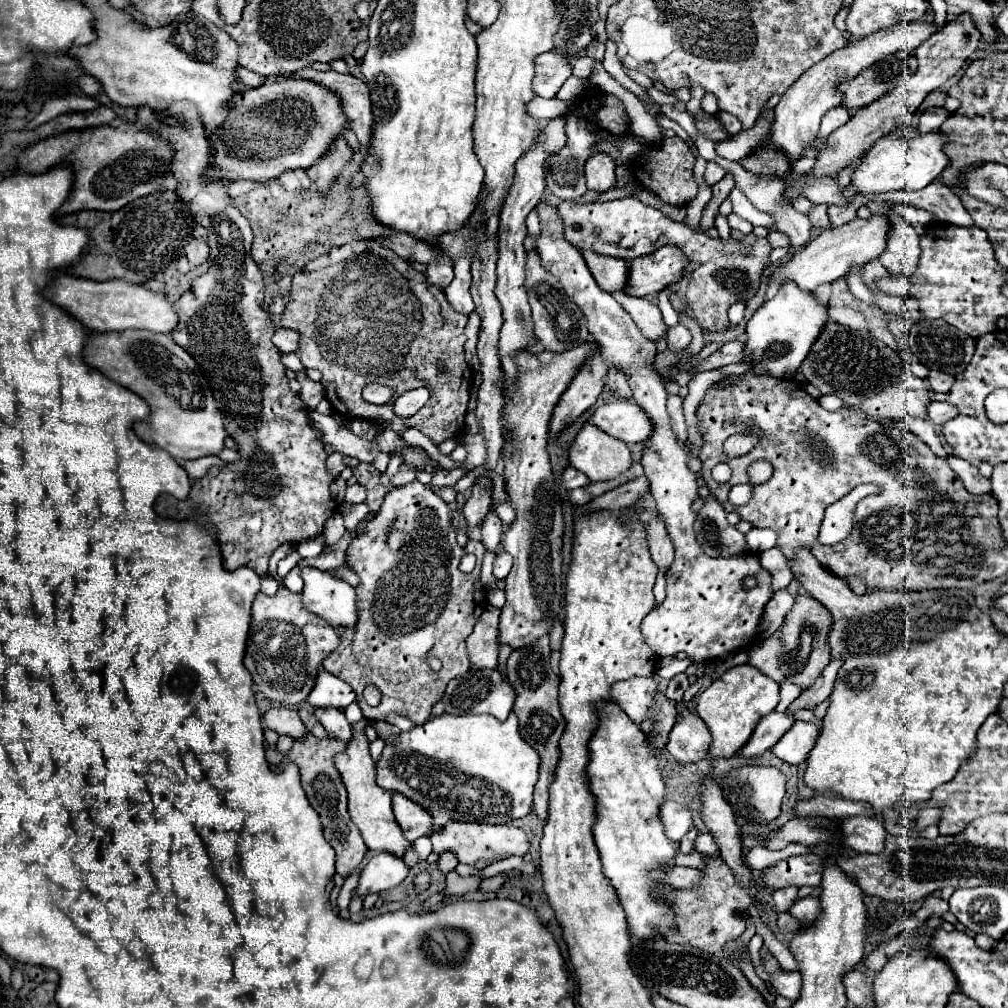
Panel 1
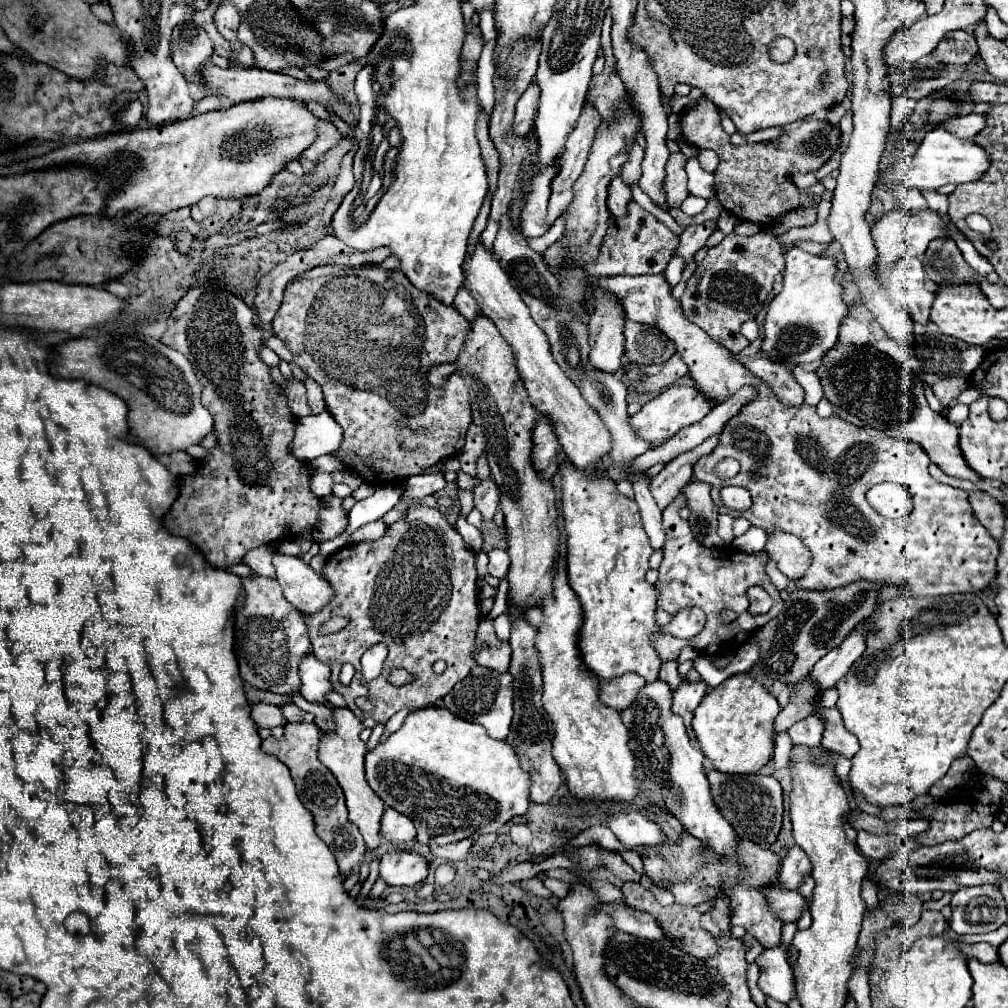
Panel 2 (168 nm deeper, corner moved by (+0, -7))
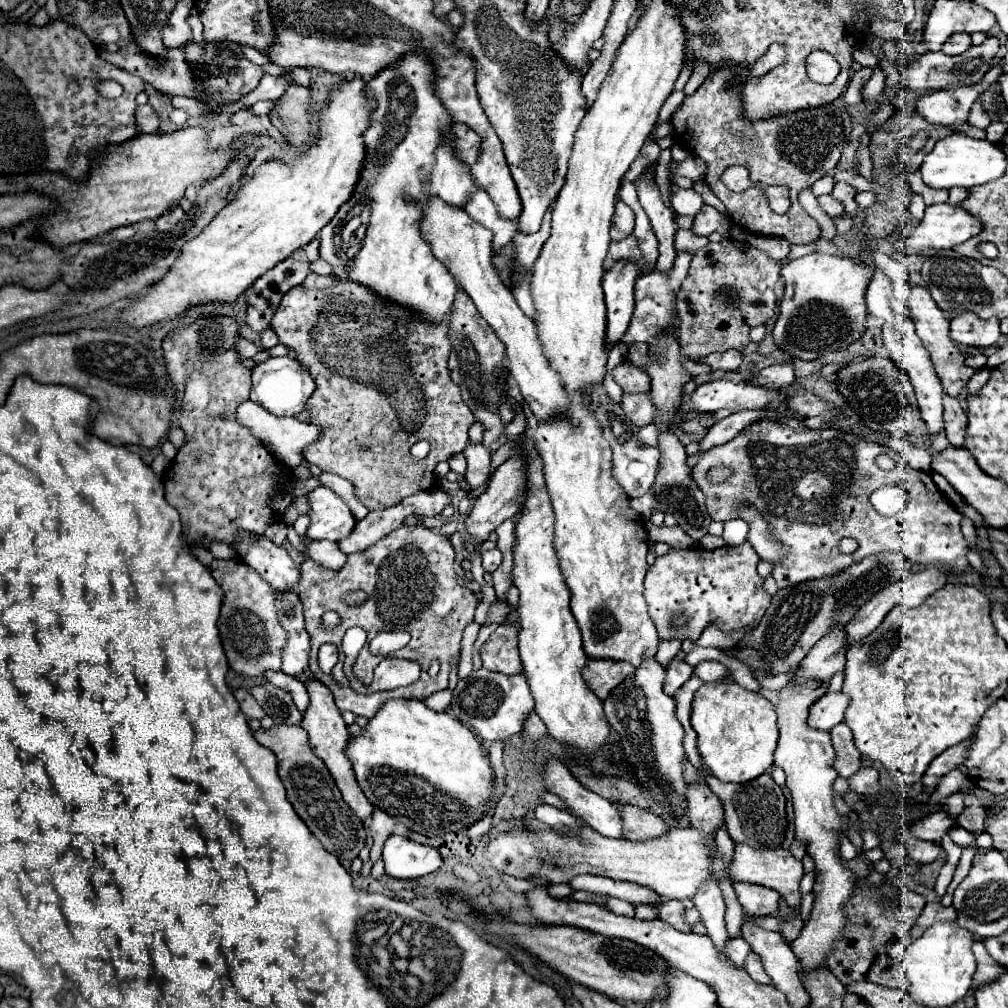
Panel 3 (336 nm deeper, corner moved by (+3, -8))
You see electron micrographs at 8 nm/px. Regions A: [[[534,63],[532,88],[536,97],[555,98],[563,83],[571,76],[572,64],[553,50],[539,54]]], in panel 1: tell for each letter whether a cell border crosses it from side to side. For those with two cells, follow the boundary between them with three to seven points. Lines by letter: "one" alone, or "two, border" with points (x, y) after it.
A: one

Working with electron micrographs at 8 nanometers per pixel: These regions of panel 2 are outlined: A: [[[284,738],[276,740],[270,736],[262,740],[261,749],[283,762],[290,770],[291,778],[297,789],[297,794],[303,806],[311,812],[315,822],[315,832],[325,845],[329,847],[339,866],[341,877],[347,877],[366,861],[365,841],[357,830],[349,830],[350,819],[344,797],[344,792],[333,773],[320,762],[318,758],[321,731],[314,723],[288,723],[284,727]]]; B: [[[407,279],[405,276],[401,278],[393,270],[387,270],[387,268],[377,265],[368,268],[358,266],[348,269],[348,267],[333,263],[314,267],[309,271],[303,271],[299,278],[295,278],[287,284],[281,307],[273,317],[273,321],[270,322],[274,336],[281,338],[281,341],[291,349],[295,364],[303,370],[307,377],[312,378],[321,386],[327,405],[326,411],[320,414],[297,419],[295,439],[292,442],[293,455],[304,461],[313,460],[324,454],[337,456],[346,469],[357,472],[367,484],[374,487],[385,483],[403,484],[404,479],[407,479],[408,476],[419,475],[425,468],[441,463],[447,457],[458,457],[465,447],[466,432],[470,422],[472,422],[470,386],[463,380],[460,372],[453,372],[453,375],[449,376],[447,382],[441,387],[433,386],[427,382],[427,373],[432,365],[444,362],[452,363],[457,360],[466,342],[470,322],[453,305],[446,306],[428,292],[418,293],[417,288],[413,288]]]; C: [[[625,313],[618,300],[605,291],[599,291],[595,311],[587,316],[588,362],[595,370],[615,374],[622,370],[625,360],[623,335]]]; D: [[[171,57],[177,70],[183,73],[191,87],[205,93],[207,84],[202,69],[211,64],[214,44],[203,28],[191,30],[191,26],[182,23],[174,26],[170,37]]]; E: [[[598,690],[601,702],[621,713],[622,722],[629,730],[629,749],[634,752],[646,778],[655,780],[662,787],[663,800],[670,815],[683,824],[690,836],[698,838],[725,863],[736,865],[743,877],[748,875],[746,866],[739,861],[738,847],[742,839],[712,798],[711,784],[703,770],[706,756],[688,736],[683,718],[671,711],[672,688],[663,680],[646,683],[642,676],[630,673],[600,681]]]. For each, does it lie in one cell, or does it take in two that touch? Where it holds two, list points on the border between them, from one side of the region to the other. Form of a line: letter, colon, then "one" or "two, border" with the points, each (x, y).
A: one
B: two, border (326, 410), (340, 427), (342, 434), (341, 444), (334, 454)
C: one
D: one
E: two, border (646, 683), (633, 701), (620, 712)

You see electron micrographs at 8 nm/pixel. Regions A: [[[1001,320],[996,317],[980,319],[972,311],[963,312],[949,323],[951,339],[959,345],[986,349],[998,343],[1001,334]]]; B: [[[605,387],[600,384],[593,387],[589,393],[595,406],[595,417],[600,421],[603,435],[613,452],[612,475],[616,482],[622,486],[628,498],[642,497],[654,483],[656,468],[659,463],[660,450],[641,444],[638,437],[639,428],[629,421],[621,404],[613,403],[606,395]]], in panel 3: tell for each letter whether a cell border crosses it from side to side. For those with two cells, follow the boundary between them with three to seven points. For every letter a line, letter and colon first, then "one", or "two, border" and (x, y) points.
A: one
B: one

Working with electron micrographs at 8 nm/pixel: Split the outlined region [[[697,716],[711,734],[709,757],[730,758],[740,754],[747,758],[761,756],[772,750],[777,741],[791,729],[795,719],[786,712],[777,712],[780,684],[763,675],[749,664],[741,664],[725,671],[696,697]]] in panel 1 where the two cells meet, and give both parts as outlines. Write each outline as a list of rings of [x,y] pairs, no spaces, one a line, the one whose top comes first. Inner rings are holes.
[[[741,664],[725,671],[715,679],[707,689],[702,690],[696,697],[697,716],[702,719],[711,734],[711,744],[709,744],[709,757],[730,758],[740,754],[742,747],[749,742],[751,734],[757,728],[759,720],[765,715],[776,710],[780,700],[780,684],[763,675],[759,669],[749,664]]]
[[[773,712],[759,720],[759,724],[749,739],[740,750],[740,755],[747,758],[761,756],[765,751],[772,750],[777,741],[791,729],[795,723],[793,716],[786,712]]]

